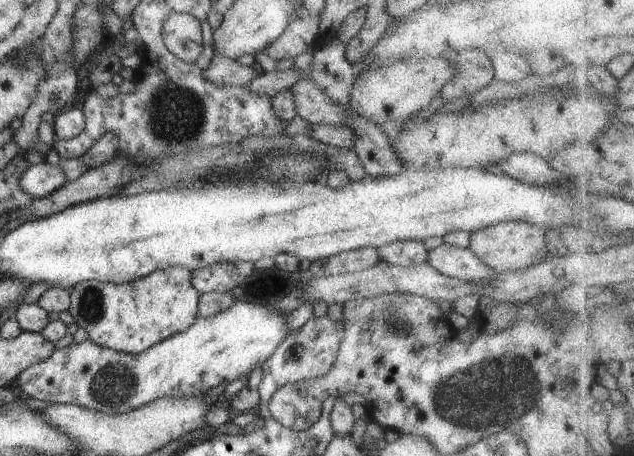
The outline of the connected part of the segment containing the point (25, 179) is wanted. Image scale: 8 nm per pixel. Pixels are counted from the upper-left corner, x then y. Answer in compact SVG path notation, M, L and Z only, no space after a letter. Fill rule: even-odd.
M42 162L31 165L22 173L18 187L30 198L41 198L60 189L65 181L60 164L52 165Z

